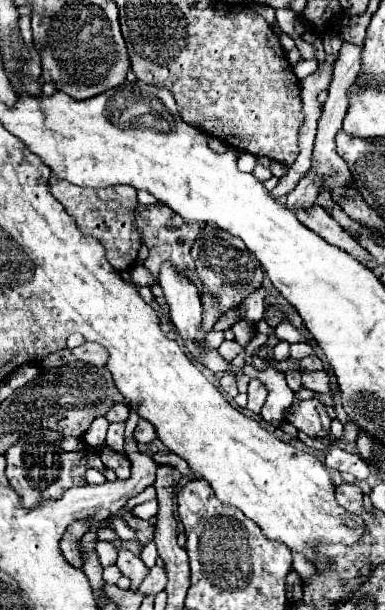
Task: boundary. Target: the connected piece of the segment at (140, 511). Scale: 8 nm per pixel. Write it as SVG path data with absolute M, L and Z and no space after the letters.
M150 500L150 502L134 506L134 516L142 518L142 520L150 520L156 512L158 512L158 500Z

